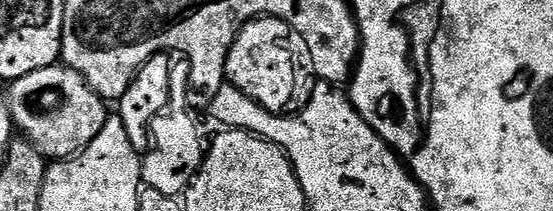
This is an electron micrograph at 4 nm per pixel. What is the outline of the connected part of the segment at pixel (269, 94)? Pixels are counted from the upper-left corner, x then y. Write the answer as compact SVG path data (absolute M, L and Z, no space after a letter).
M259 16L242 26L229 48L225 78L267 111L296 114L313 97L315 77L311 50L307 50L303 34L299 34L287 22L274 16Z

